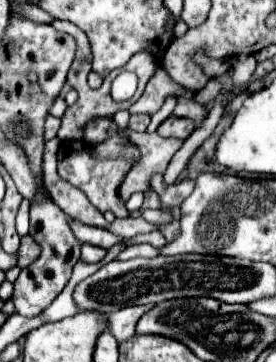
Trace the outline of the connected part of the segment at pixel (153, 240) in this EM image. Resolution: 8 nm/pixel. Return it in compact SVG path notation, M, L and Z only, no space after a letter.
M150 232L147 234L138 234L138 236L130 238L126 244L128 244L128 246L136 246L136 244L152 244L152 246L160 248L160 246L166 244L166 238L162 232Z

